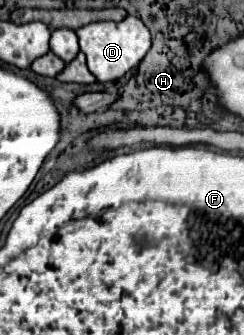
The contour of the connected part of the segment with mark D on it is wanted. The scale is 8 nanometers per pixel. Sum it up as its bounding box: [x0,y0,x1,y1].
[76,16,150,82]

